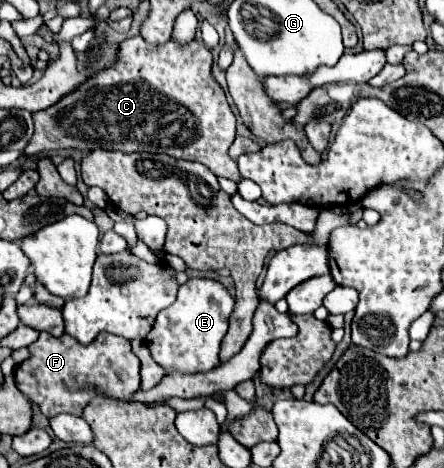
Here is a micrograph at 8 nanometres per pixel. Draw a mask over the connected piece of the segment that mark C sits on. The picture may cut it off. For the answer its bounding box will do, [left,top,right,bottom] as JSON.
[25,36,241,182]

